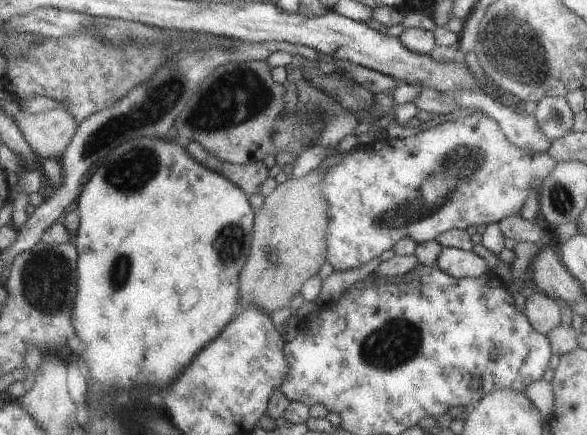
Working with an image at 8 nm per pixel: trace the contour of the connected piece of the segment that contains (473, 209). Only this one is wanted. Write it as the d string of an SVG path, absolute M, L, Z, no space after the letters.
M482 113L464 116L464 118L458 118L458 120L450 120L450 122L444 122L444 124L436 124L432 128L422 130L422 132L417 130L404 134L384 135L381 138L374 139L372 142L360 146L351 154L349 152L349 155L339 164L331 166L322 174L322 198L326 200L326 214L328 214L328 226L326 226L327 262L332 265L334 271L348 271L366 265L366 262L377 258L386 250L392 249L404 238L412 238L418 243L429 242L451 229L466 230L470 226L499 224L504 218L521 212L524 202L526 202L526 198L532 190L538 194L546 176L556 166L557 163L546 151L530 154L509 144L499 125L492 118Z

